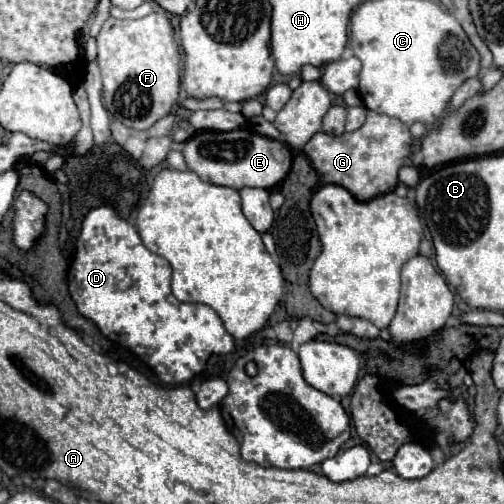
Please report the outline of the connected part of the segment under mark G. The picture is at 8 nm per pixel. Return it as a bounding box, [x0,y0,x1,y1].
[304,112,412,200]

